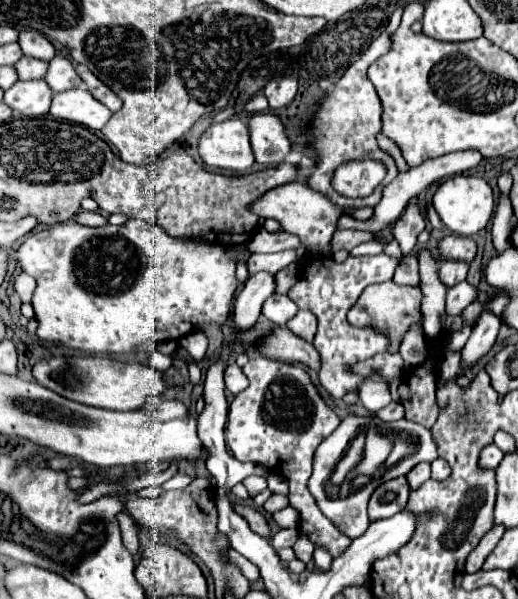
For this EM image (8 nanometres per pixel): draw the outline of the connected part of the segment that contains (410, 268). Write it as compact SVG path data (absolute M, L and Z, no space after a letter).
M402 257L400 265L394 273L394 283L398 285L418 285L418 259L416 257Z

